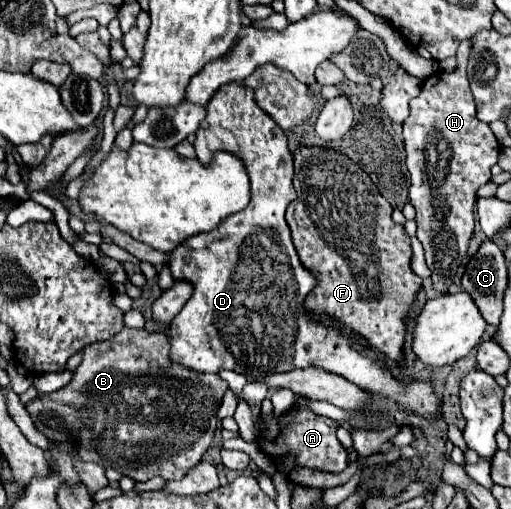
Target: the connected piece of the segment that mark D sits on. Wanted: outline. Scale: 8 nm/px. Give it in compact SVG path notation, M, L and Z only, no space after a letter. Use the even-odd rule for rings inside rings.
M229 83L213 95L213 99L207 103L207 117L197 129L195 151L197 159L203 165L209 165L213 161L215 151L227 151L239 157L251 181L251 201L243 211L229 215L217 229L193 235L171 251L169 269L173 279L185 279L187 283L193 283L191 299L177 313L167 331L171 343L171 361L201 373L219 373L221 369L229 369L253 379L257 375L321 367L329 373L341 375L343 379L355 383L367 393L395 401L407 413L415 413L427 421L437 419L441 407L431 383L423 381L421 377L393 377L391 369L375 355L375 351L351 341L351 337L345 335L341 329L323 325L309 317L303 301L307 293L315 287L315 275L303 267L293 247L289 225L285 221L285 209L295 197L295 189L291 183L293 155L287 147L287 137L281 127L277 127L277 123L257 107L253 91L247 91L241 83Z

